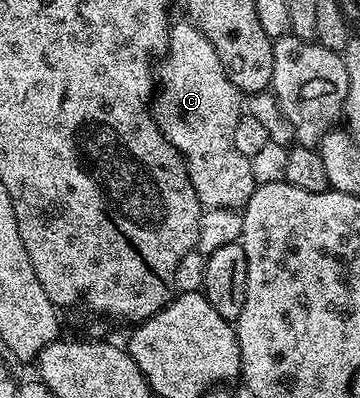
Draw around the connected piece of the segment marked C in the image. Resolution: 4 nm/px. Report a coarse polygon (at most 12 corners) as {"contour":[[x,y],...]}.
{"contour":[[170,25],[149,115],[204,209],[257,187],[233,146],[245,96],[217,50]]}

